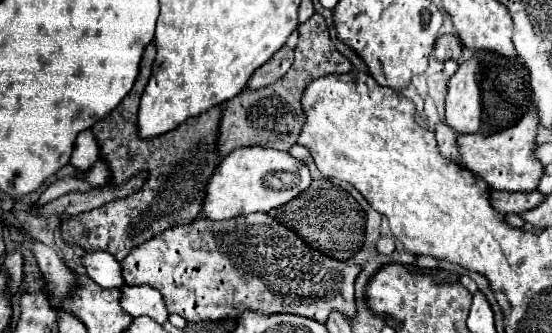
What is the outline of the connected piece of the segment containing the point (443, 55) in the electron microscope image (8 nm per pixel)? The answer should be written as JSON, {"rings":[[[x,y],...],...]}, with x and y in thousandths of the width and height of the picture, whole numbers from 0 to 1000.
{"rings":[[[797,105],[786,135],[786,171],[801,189],[812,177],[830,183],[837,171],[837,153],[841,153],[837,123],[826,105]]]}

